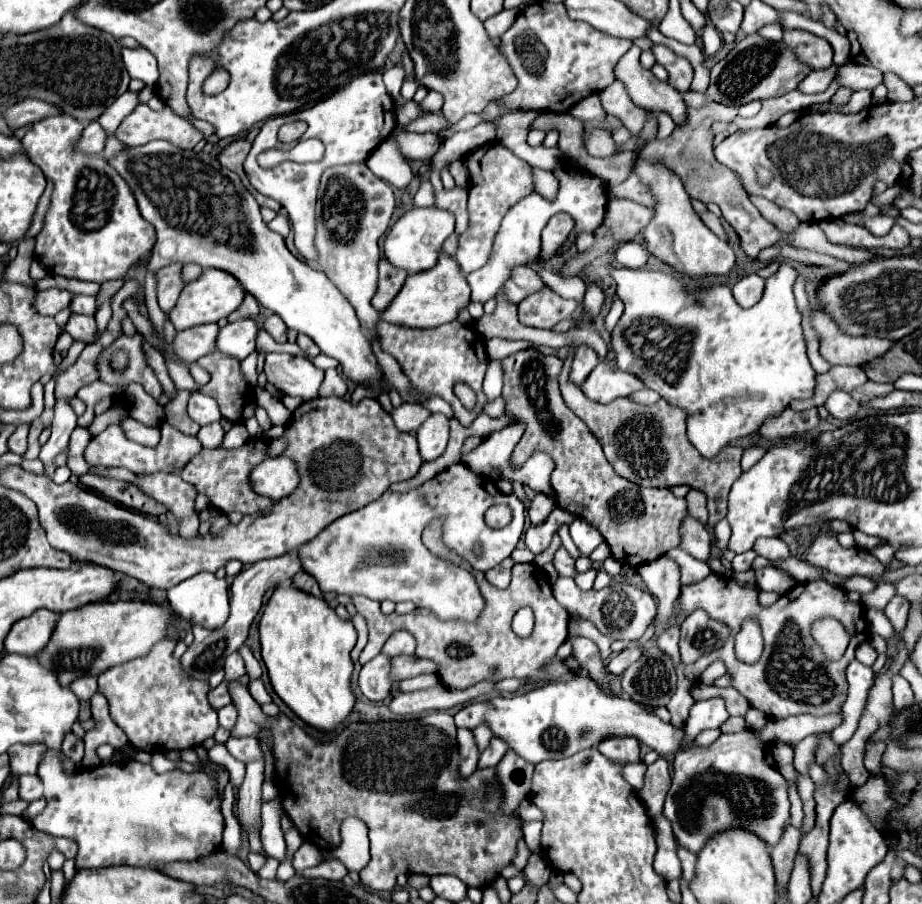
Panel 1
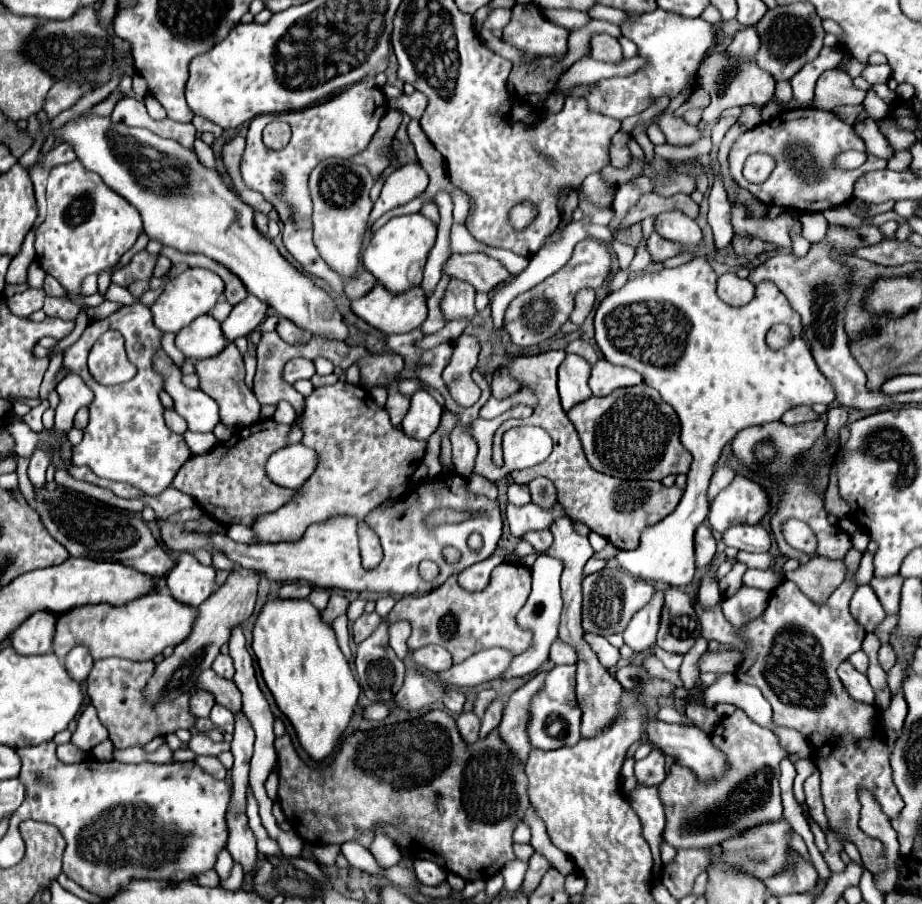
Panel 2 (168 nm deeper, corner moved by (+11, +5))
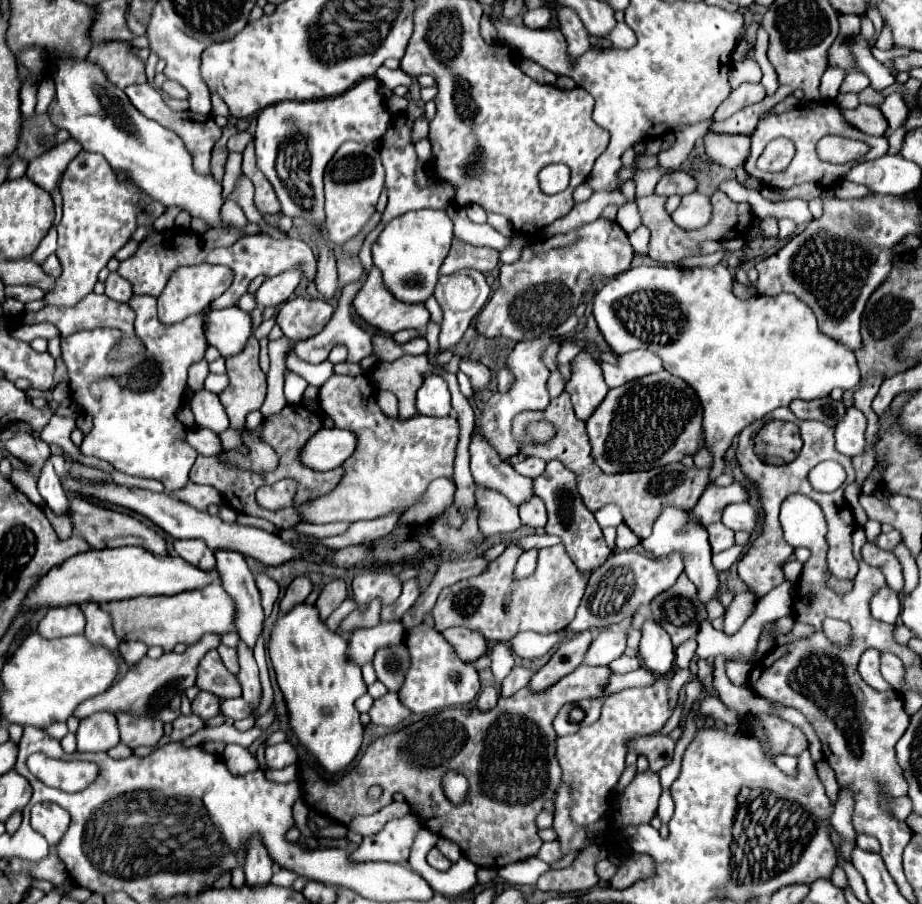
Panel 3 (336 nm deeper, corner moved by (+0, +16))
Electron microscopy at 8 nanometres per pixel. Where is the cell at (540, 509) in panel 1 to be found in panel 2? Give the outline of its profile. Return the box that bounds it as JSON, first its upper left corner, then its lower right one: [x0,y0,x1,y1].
[508,483,530,507]

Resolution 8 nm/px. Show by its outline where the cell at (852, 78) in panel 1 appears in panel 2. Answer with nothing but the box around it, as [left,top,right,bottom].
[862,65,892,85]

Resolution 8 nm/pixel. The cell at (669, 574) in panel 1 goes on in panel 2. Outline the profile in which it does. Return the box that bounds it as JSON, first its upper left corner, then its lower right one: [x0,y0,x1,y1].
[624,593,664,653]

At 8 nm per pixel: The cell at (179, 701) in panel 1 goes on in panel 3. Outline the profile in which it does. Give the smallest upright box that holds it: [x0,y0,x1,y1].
[117,712,163,748]

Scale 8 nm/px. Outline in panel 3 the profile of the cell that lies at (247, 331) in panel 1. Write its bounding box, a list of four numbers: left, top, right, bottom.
[255,268,303,308]

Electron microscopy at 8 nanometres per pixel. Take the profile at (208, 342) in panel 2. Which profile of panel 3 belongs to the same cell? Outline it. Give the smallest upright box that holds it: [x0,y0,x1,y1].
[207,306,251,358]

